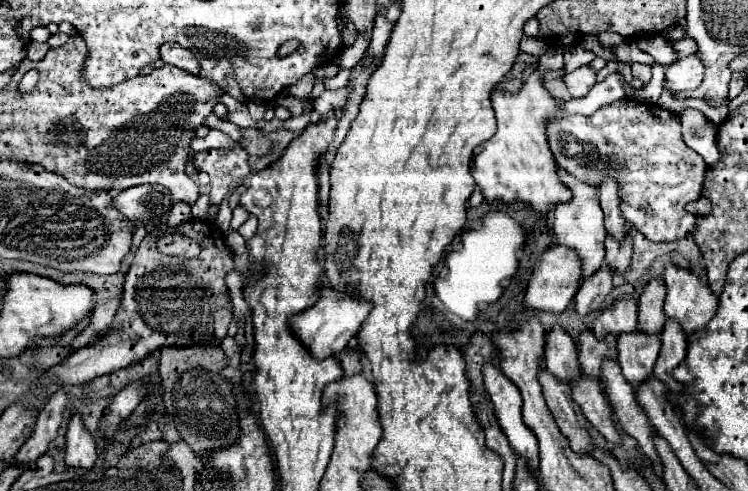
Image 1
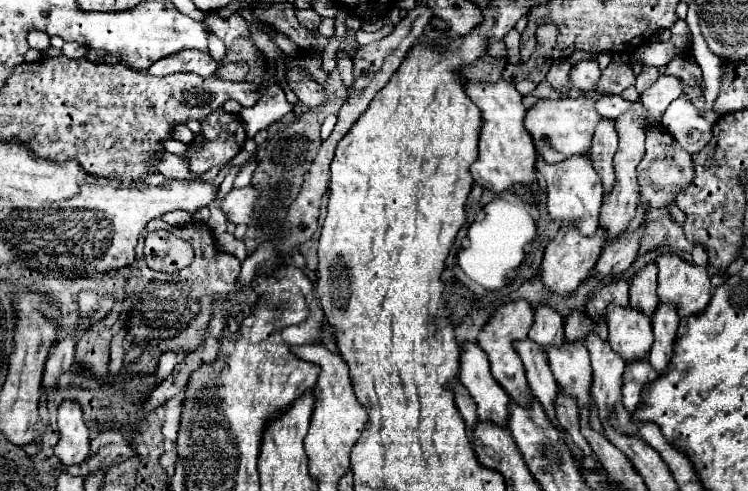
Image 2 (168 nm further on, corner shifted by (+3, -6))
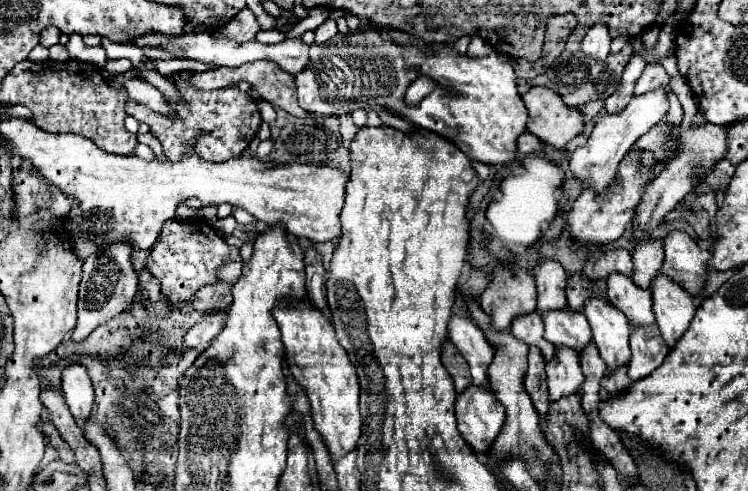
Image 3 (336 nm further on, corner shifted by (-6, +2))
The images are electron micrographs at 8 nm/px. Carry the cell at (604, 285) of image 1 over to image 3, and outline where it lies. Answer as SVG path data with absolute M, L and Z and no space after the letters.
M677 77L677 79L671 79L669 85L673 87L675 95L679 97L679 103L683 105L683 111L685 111L685 117L683 117L683 123L681 123L681 131L679 131L679 137L677 137L677 153L675 157L669 159L669 163L665 165L665 169L645 187L645 193L643 193L643 199L641 203L637 205L635 209L635 229L639 231L649 231L653 233L665 219L665 215L669 211L675 209L675 205L687 195L693 191L695 187L695 175L703 175L705 171L709 171L715 161L719 161L719 157L723 157L725 149L727 149L727 141L725 141L725 127L723 125L713 125L713 123L703 123L701 127L697 129L689 129L689 123L697 111L697 101L695 101L695 95L691 93L691 87L687 85L687 81L683 77Z

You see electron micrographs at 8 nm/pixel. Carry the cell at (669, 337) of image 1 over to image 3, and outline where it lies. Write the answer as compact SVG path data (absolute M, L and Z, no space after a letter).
M659 275L653 281L651 293L653 293L655 323L667 347L671 349L679 341L679 337L687 331L693 319L695 313L693 297L681 285L663 275Z

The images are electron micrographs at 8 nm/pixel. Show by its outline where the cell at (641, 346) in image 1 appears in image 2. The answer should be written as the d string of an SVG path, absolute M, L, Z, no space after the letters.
M608 305L608 343L626 361L644 359L652 349L652 323L642 311L622 305Z

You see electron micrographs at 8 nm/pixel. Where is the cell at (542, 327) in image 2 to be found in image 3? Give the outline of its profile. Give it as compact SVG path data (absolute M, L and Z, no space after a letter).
M545 259L535 267L535 281L537 281L537 313L543 317L549 311L563 311L567 309L567 273L557 261Z

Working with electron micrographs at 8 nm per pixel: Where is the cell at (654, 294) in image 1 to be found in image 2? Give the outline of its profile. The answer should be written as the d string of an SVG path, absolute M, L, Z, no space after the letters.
M646 263L630 281L630 307L640 309L646 315L652 315L660 299L656 295L656 263Z

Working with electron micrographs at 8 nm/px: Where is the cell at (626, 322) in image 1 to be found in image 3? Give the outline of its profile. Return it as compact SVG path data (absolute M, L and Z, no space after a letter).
M613 249L613 251L595 251L585 267L583 273L587 279L597 281L597 279L607 279L611 273L621 273L625 277L633 277L633 263L631 255L625 249Z

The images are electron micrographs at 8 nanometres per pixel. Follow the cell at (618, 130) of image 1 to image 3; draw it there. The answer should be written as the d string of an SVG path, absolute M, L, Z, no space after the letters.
M531 87L523 95L529 111L527 131L539 137L543 143L565 149L571 139L583 133L585 113L581 107L569 107L563 99L547 87Z

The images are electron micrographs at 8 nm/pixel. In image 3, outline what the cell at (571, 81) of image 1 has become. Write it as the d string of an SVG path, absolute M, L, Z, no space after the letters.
M599 23L599 25L593 25L583 37L581 51L595 61L605 61L609 55L609 43L611 43L609 31L603 23Z

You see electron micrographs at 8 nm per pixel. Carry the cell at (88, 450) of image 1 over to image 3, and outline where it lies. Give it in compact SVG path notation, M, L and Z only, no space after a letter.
M69 365L63 371L63 397L79 425L89 421L95 403L95 391L85 367Z

